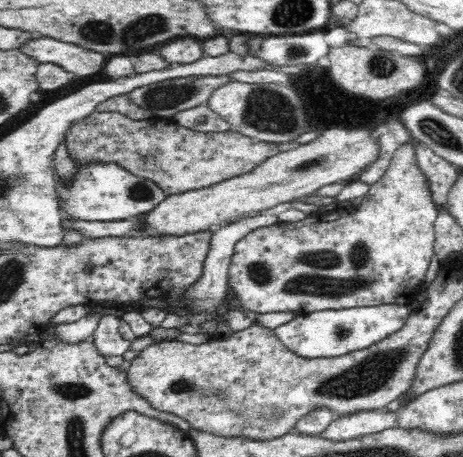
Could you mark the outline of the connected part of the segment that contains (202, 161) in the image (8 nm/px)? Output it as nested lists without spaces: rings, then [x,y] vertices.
[[[96,111],[72,122],[66,129],[64,143],[79,169],[86,169],[90,164],[116,164],[131,175],[154,183],[167,197],[214,187],[214,184],[252,173],[258,165],[283,150],[278,144],[252,139],[233,129],[204,133],[157,115],[136,120],[118,112]]]

